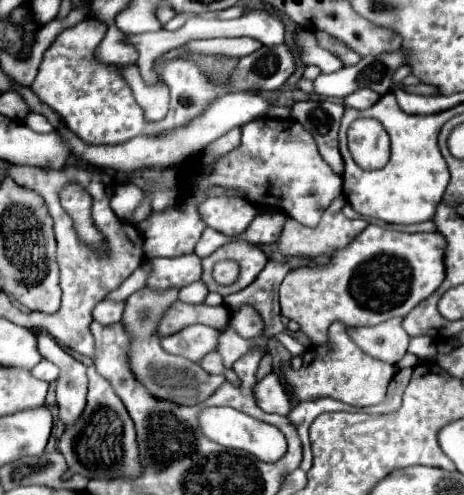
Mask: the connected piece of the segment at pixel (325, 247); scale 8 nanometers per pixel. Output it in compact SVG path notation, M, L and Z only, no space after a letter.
M339 197L331 203L331 207L323 213L321 221L317 227L303 227L301 223L297 223L295 219L287 217L283 229L281 229L281 235L277 239L277 247L283 255L301 255L301 257L309 257L309 259L317 259L317 257L325 257L329 259L331 253L335 253L335 249L341 249L345 245L351 243L351 239L355 239L369 223L365 219L347 219L343 213L341 213L341 207L345 203L345 197Z

